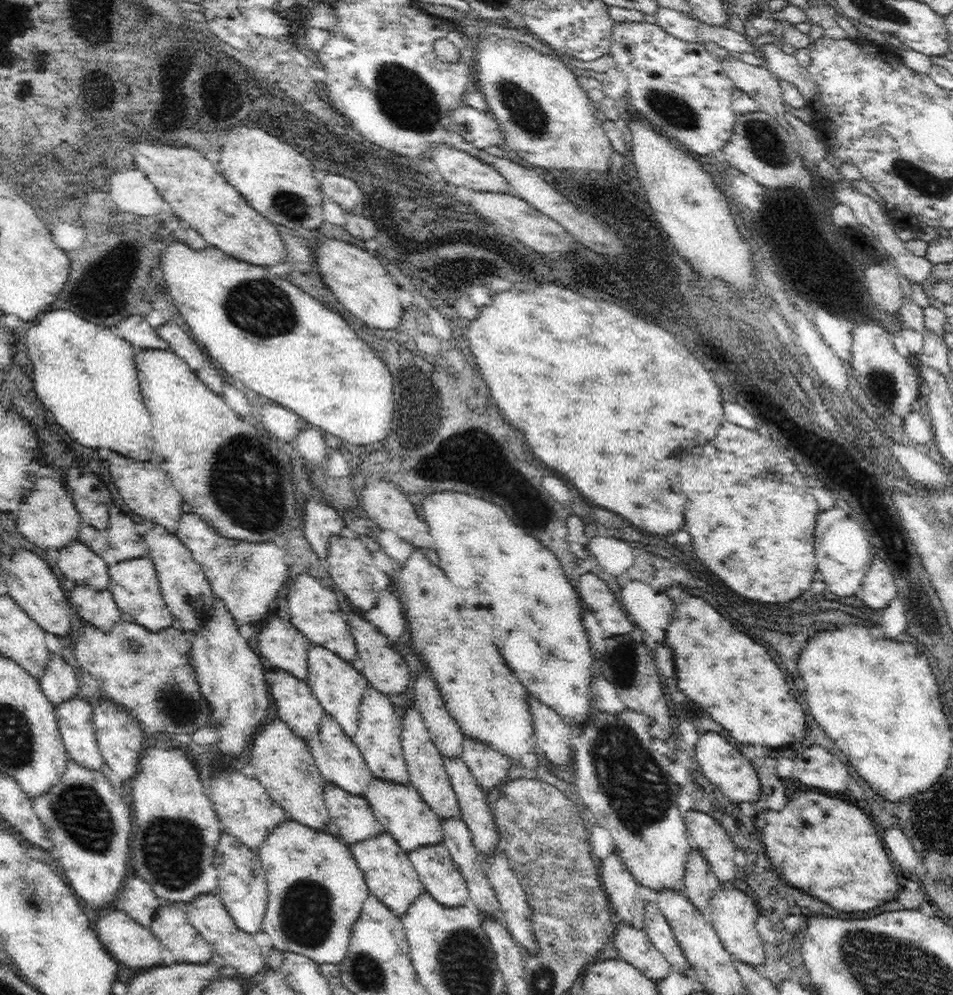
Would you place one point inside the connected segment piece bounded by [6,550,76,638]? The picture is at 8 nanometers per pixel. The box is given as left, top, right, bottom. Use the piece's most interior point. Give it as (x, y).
(33, 586)

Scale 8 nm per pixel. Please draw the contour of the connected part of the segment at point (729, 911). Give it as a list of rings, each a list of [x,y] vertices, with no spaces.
[[[721,888],[721,892],[718,892],[711,901],[707,915],[721,945],[734,962],[754,970],[764,968],[766,960],[768,960],[764,946],[765,942],[760,938],[758,931],[754,927],[758,916],[759,909],[756,902],[740,892],[740,890],[736,890],[736,888],[730,892],[726,892]]]

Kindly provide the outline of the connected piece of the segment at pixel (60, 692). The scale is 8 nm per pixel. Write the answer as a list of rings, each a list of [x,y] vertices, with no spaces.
[[[54,656],[48,672],[40,682],[41,691],[55,708],[68,704],[79,693],[80,684],[70,666]]]

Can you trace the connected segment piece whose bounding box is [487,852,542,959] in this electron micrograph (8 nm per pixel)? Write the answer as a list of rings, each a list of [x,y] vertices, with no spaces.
[[[499,852],[499,854],[488,863],[488,874],[490,885],[493,892],[500,903],[502,910],[504,910],[504,927],[509,932],[513,943],[519,948],[524,955],[524,959],[536,959],[541,956],[542,947],[540,946],[540,939],[534,932],[533,912],[530,905],[527,903],[524,890],[521,888],[520,882],[516,879],[515,873],[511,871],[509,861]]]

